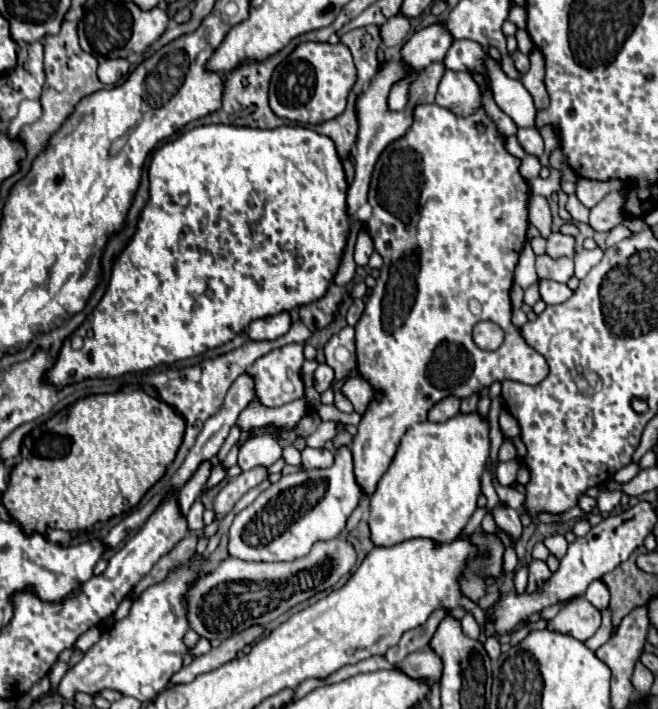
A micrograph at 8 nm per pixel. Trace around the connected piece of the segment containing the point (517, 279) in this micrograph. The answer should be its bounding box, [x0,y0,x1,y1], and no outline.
[514,241,538,289]

